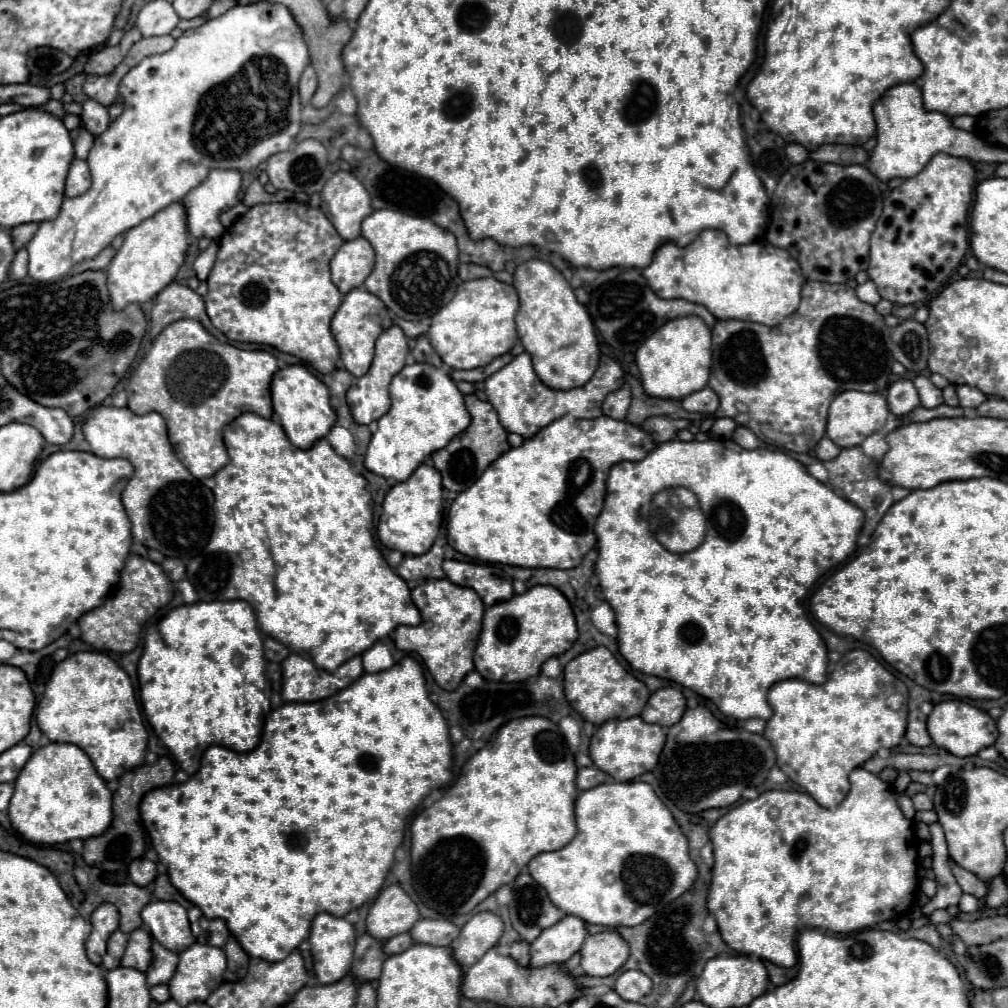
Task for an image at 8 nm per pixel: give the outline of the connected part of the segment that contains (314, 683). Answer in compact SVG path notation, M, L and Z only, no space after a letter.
M289 654L283 660L283 698L287 702L317 702L347 688L361 674L361 656L351 658L337 672L323 672L309 658Z

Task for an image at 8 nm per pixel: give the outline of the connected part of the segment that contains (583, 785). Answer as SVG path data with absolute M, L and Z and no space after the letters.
M589 766L589 768L579 768L577 770L577 788L579 790L589 790L593 786L599 786L607 780L607 774L597 770L595 766Z

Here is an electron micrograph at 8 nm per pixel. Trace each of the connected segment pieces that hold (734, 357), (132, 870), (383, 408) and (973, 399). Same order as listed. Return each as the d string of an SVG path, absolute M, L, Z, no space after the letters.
M807 282L803 286L801 292L801 306L795 314L791 314L785 322L781 322L779 326L763 326L763 324L755 324L755 322L743 322L743 320L719 320L717 326L713 328L713 366L711 366L711 378L709 378L709 386L717 392L721 406L717 410L717 418L721 416L729 416L733 418L739 426L749 428L759 440L763 440L765 444L771 446L779 446L783 450L789 452L809 452L817 446L817 442L825 436L825 428L827 428L827 410L829 404L833 402L835 394L841 390L865 390L865 392L885 392L889 386L889 376L891 376L891 364L893 364L893 356L889 354L889 350L883 344L883 338L879 334L883 334L885 322L883 316L877 314L877 310L871 304L861 302L855 296L855 290L843 284L825 284L825 282Z
M137 858L129 864L129 878L137 884L137 886L149 886L157 876L157 868L155 862L147 860L147 858Z
M391 326L389 330L385 330L375 344L375 358L373 364L369 368L369 372L365 376L361 376L357 380L355 386L349 388L347 392L347 406L355 418L357 424L371 424L375 420L379 420L381 416L387 414L389 406L391 406L391 398L389 398L389 382L393 380L395 374L401 372L401 368L405 366L409 354L409 346L407 346L407 338L403 334L403 330L399 326Z
M957 386L957 396L959 396L959 404L963 408L977 408L979 404L983 404L987 400L987 396L971 386Z

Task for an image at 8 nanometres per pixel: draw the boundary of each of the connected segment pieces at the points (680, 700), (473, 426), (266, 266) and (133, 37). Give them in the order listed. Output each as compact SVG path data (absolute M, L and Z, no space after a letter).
M667 686L651 694L645 710L641 712L641 718L649 724L659 724L659 726L673 726L681 720L685 712L685 696L681 690Z
M469 394L469 396L465 396L465 404L471 414L469 428L465 432L461 432L457 438L453 438L449 442L449 446L445 446L445 450L439 450L437 454L431 456L433 466L439 470L439 474L443 478L443 486L451 492L467 490L485 472L485 468L493 460L497 460L503 452L507 452L511 448L507 442L507 430L501 426L497 412L493 410L493 406L489 402L479 400L475 394Z
M295 200L249 208L219 242L217 262L209 274L207 314L229 340L267 344L293 354L313 370L329 374L337 368L339 346L331 334L331 318L343 294L331 282L329 262L343 244L323 210Z
M131 28L129 32L125 32L123 40L119 46L115 48L103 48L99 52L93 52L93 56L89 56L87 64L85 64L85 74L95 74L95 76L105 76L109 72L115 70L115 66L125 58L129 46L133 42L137 42L141 38L137 28Z

